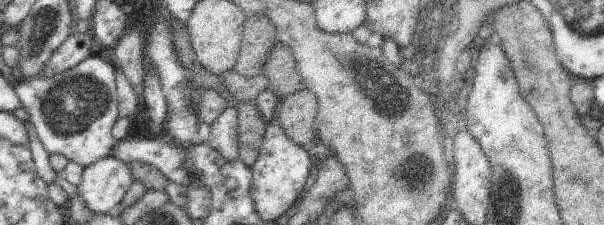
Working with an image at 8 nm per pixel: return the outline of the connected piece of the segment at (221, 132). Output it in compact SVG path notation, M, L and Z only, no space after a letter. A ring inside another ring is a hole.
M228 106L224 113L210 125L211 134L206 143L210 144L227 161L239 157L239 125L238 112Z

